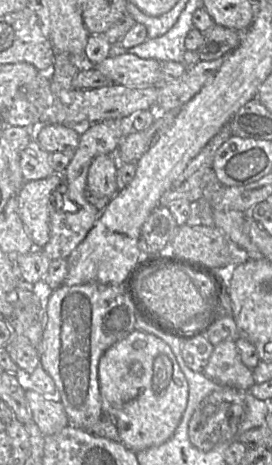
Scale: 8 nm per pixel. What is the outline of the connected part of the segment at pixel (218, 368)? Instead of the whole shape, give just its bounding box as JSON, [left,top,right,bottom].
[204,340,255,391]

